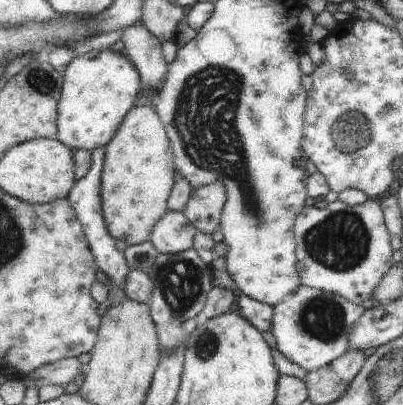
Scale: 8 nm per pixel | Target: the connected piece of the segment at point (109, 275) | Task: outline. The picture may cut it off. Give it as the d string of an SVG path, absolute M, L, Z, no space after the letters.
M98 147L91 152L93 161L88 174L78 180L78 184L72 189L67 199L72 203L76 214L79 215L80 222L83 223L91 249L96 255L102 272L102 277L124 291L127 286L127 278L131 274L131 266L128 264L125 254L116 248L116 239L110 234L103 213L103 170L107 160L105 150L106 147Z

